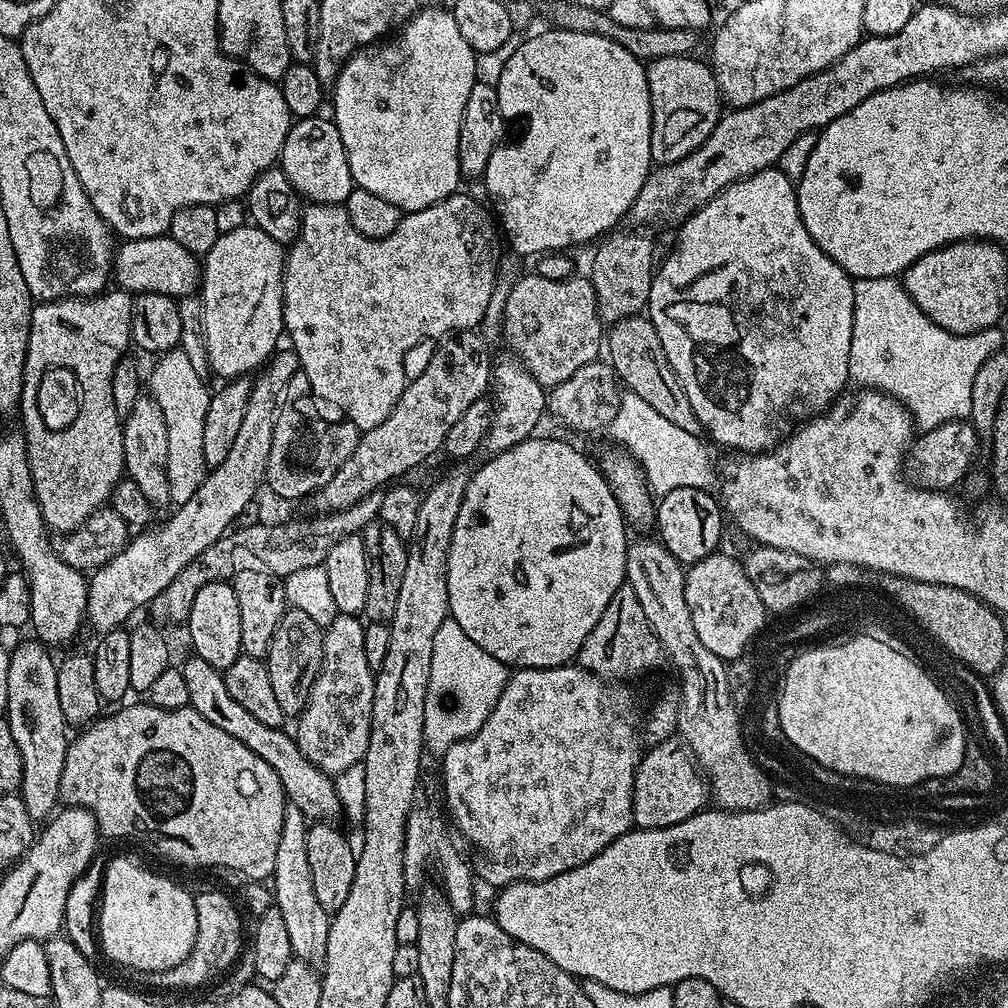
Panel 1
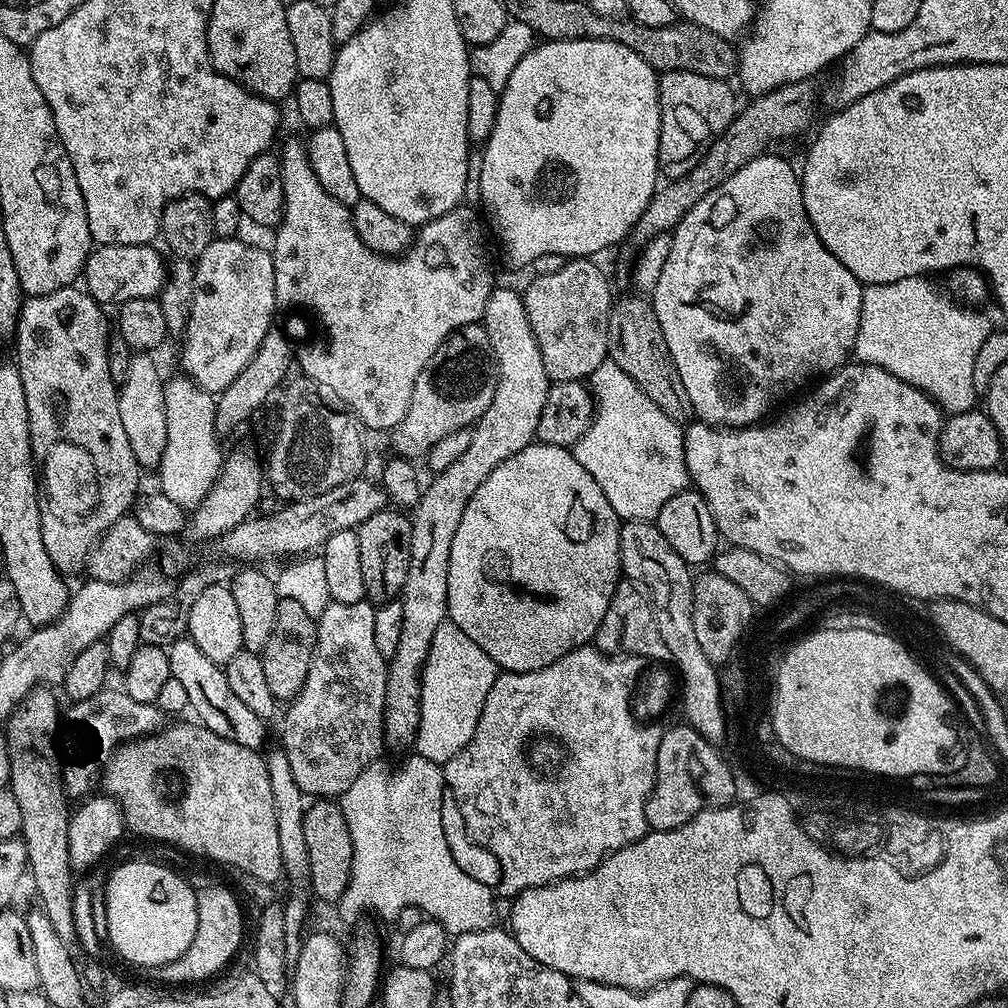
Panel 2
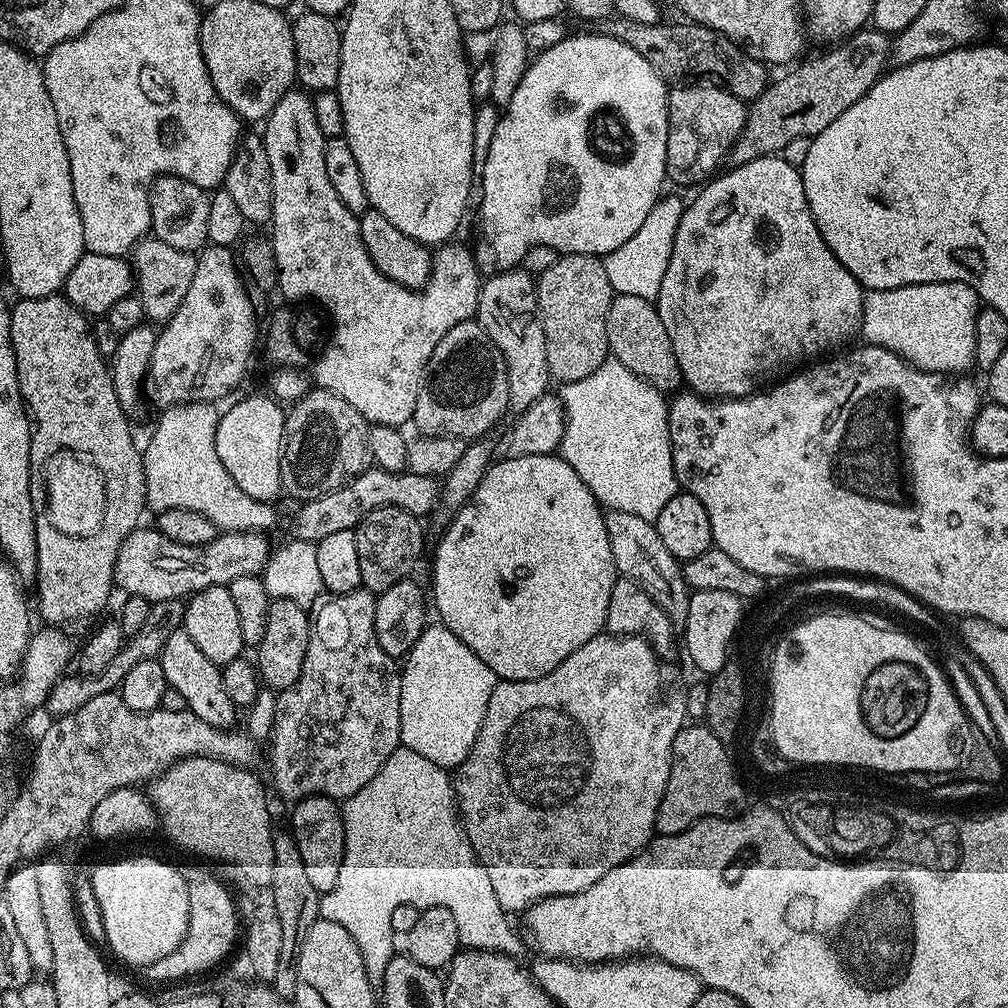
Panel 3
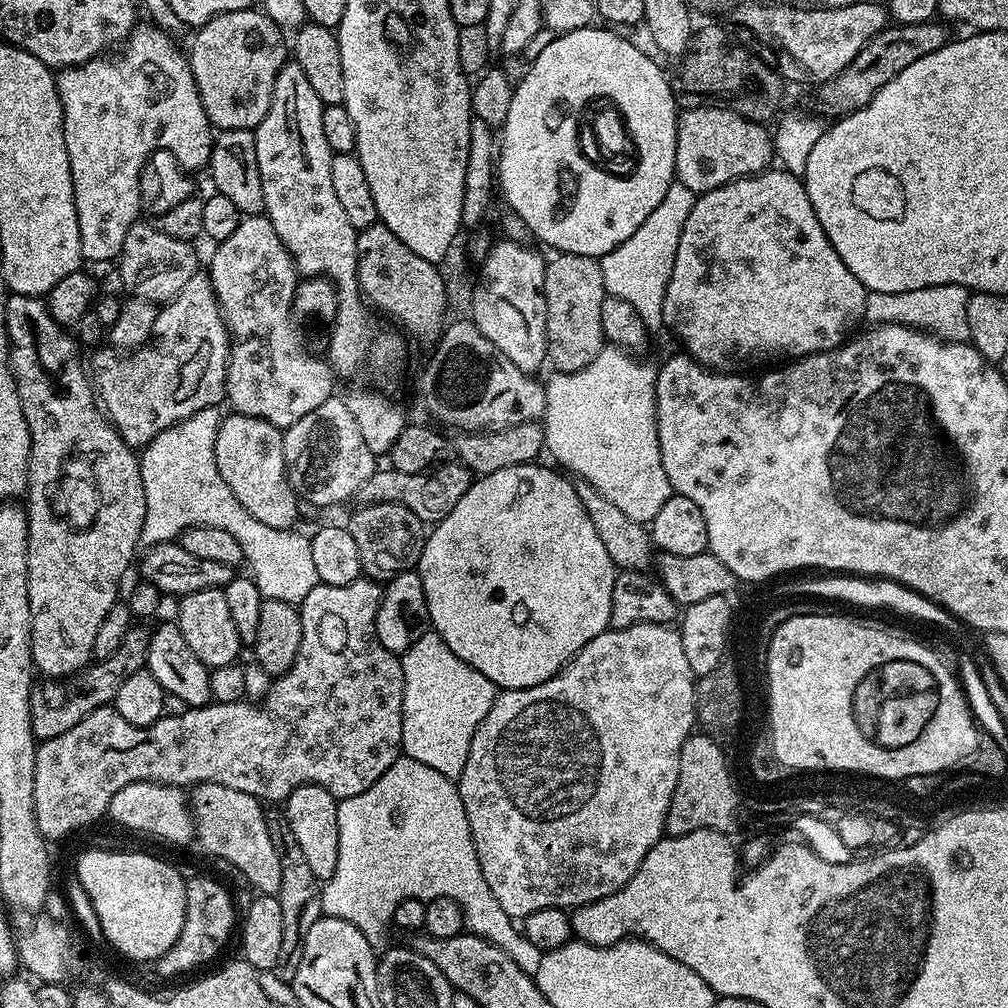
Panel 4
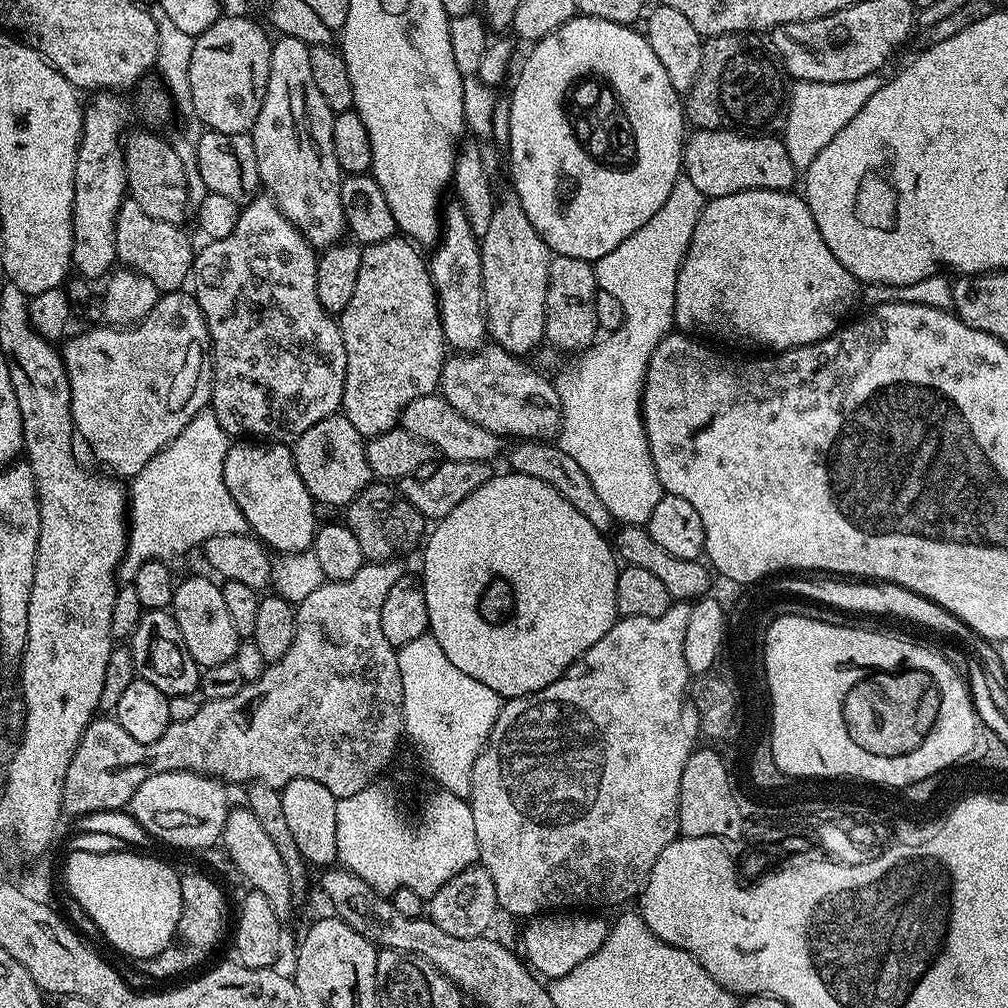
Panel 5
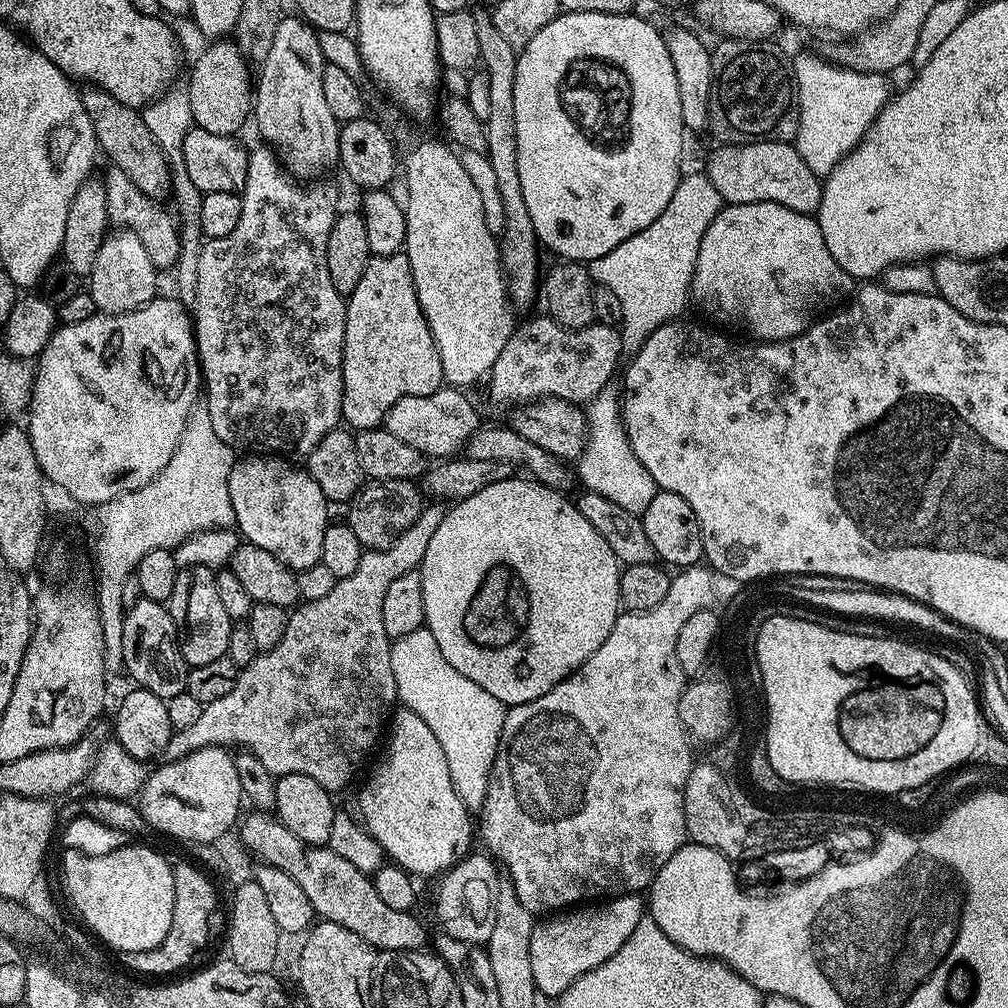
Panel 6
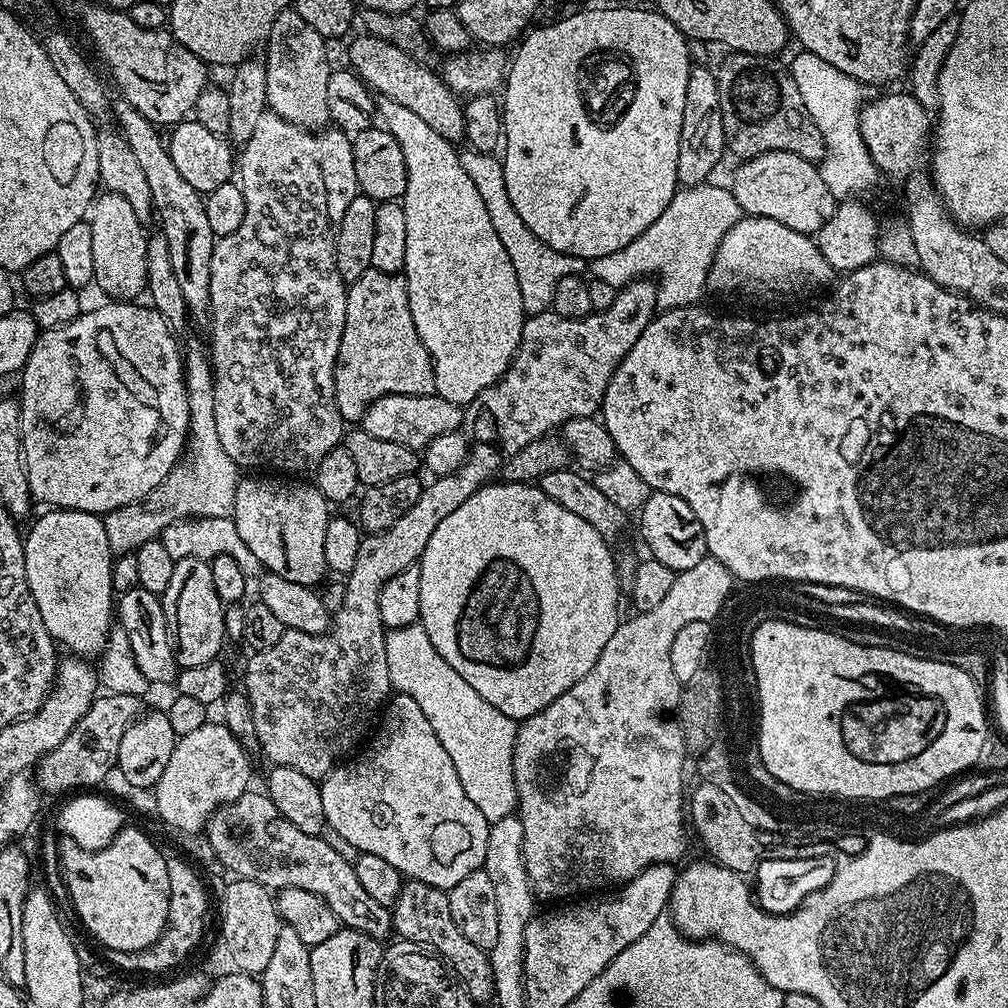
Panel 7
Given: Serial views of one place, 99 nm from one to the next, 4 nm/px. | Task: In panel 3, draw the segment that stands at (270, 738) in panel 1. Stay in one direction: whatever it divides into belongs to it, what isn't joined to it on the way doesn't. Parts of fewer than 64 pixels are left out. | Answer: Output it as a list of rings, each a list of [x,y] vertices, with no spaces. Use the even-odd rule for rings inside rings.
[[[177,630],[166,638],[166,646],[160,651],[158,657],[162,670],[166,674],[166,682],[170,688],[178,690],[182,698],[186,698],[188,711],[193,712],[202,722],[206,722],[215,728],[231,729],[238,715],[238,709],[234,702],[226,694],[226,686],[222,686],[220,677],[221,665],[210,662],[194,642],[190,642],[188,635]]]

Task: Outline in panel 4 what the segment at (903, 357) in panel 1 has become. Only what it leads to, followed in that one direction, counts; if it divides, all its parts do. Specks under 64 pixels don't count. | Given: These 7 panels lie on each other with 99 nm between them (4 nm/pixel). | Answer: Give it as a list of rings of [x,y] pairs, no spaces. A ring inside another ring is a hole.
[[[957,284],[930,286],[922,290],[906,290],[902,294],[869,292],[864,315],[873,325],[905,324],[907,328],[918,328],[922,332],[930,333],[931,336],[937,336],[939,340],[964,342],[968,340],[970,334],[970,322],[966,322],[969,295],[969,289]]]

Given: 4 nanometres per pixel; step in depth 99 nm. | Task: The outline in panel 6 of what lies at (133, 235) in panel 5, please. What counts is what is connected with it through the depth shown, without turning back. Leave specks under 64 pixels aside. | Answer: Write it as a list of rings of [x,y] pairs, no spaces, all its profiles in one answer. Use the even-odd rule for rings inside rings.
[[[115,166],[109,169],[109,172],[102,176],[109,221],[138,234],[138,242],[142,242],[150,262],[154,262],[157,270],[171,269],[180,257],[180,229],[177,221],[172,221],[171,214],[164,209],[165,205],[161,201],[151,200],[146,194],[142,194],[142,190],[130,178],[130,174]]]

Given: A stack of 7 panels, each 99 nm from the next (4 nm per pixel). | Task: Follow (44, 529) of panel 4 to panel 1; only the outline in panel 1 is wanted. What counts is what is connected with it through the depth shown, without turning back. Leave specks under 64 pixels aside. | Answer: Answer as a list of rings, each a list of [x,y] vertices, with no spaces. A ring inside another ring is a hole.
[[[105,291],[84,299],[66,296],[62,300],[37,303],[30,318],[30,338],[26,346],[24,389],[19,415],[24,415],[22,435],[28,447],[28,465],[45,525],[53,533],[67,534],[88,523],[90,514],[111,501],[116,483],[125,475],[124,426],[116,413],[112,393],[114,366],[132,344],[130,314],[133,293]]]

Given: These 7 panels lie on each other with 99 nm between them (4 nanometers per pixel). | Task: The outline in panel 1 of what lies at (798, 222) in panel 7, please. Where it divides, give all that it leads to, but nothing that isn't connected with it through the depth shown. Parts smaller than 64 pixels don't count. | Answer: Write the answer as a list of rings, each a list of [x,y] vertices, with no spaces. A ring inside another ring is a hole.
[[[695,55],[647,61],[646,82],[650,90],[650,154],[653,165],[673,164],[686,158],[714,130],[722,115],[722,97],[711,67]]]

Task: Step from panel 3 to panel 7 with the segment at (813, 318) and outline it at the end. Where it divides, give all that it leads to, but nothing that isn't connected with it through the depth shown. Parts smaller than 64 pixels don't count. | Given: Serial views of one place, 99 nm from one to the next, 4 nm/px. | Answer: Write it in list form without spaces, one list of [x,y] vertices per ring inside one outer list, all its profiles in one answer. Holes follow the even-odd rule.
[[[744,216],[722,238],[710,266],[708,288],[716,292],[777,292],[792,296],[803,288],[831,285],[832,279],[830,262],[822,258],[822,250],[809,233],[790,230],[774,218]]]

